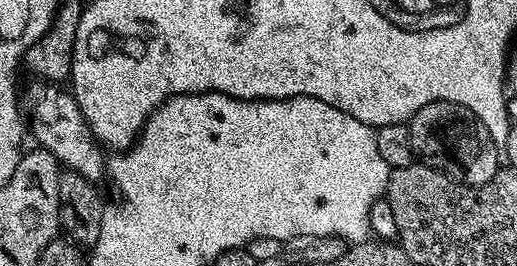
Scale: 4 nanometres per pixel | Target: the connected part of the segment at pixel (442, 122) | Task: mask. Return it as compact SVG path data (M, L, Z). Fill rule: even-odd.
M432 102L419 108L407 125L411 132L411 148L414 155L450 154L465 173L464 185L482 186L499 172L499 143L491 140L487 128L483 128L481 121L467 108L454 102Z

